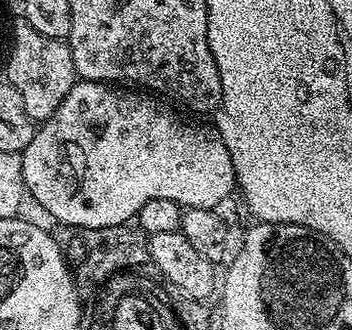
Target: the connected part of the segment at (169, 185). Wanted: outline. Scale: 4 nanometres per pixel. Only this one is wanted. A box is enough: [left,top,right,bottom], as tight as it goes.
[20,79,236,228]

